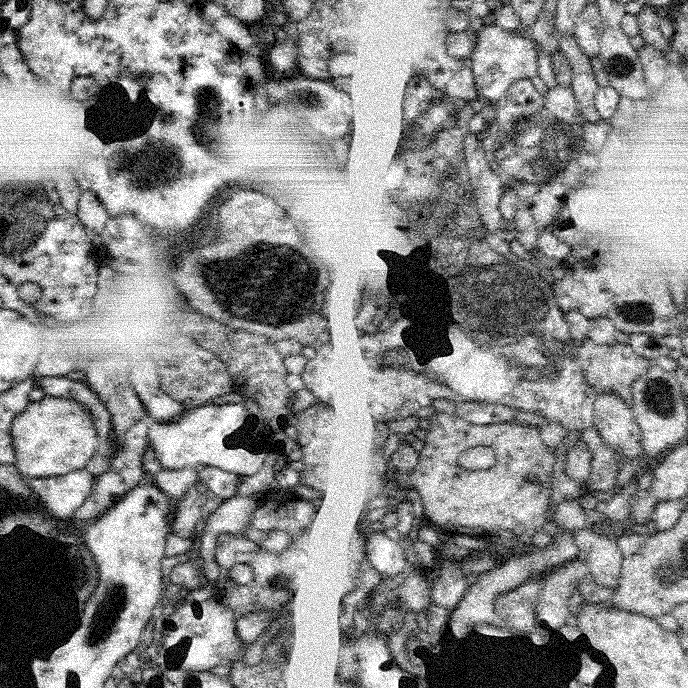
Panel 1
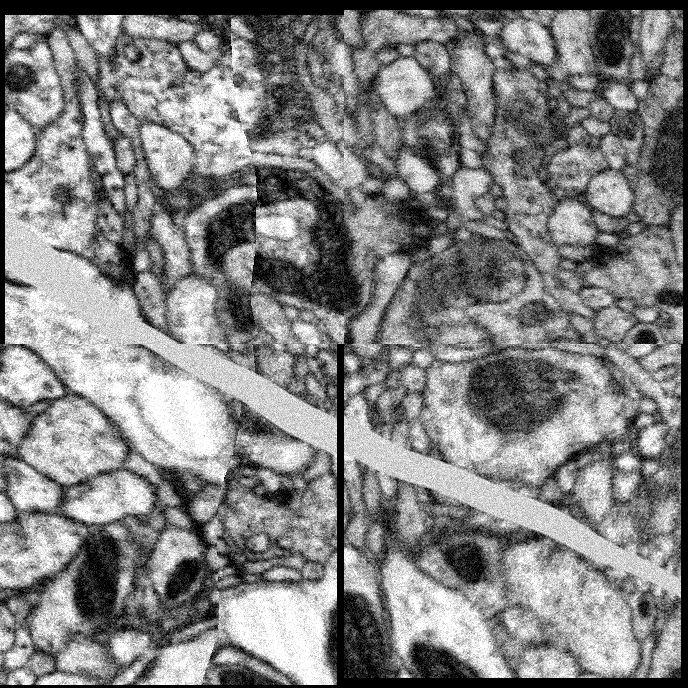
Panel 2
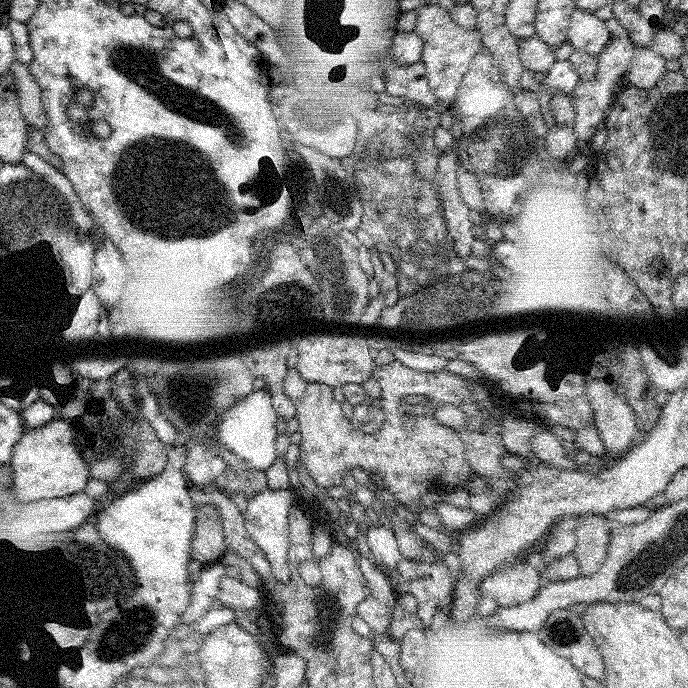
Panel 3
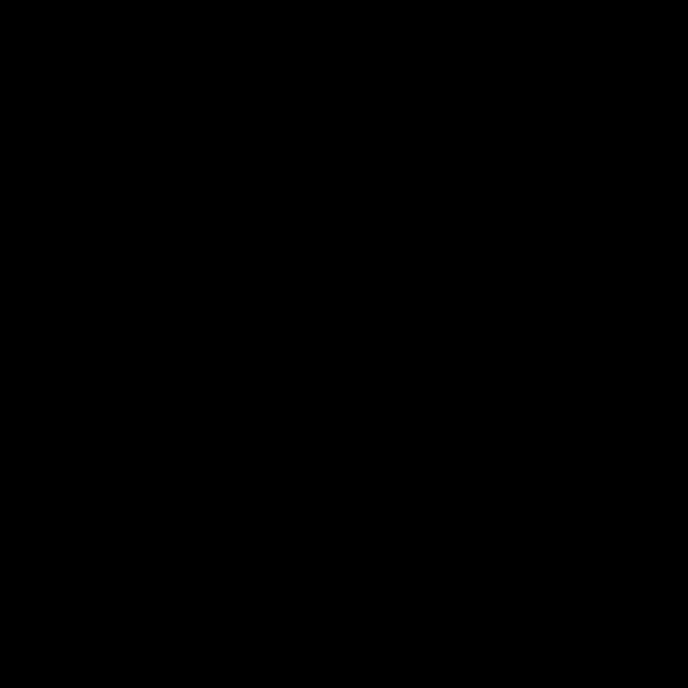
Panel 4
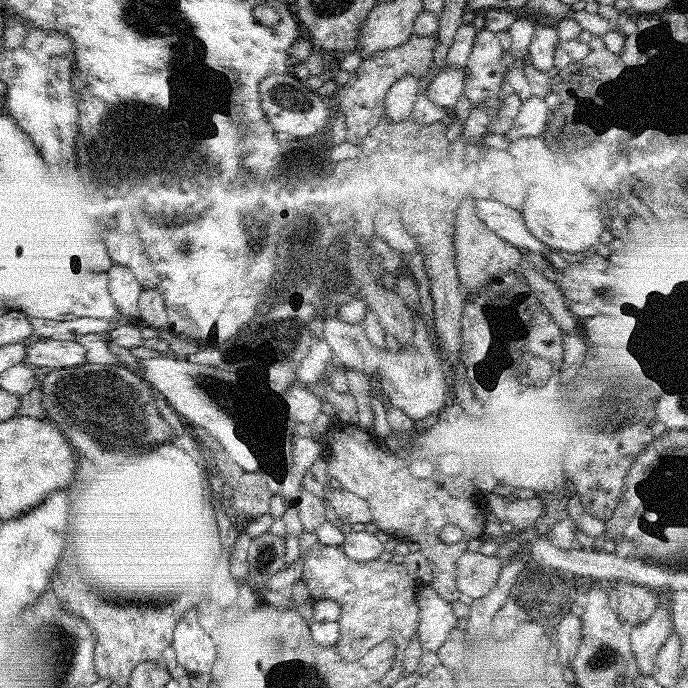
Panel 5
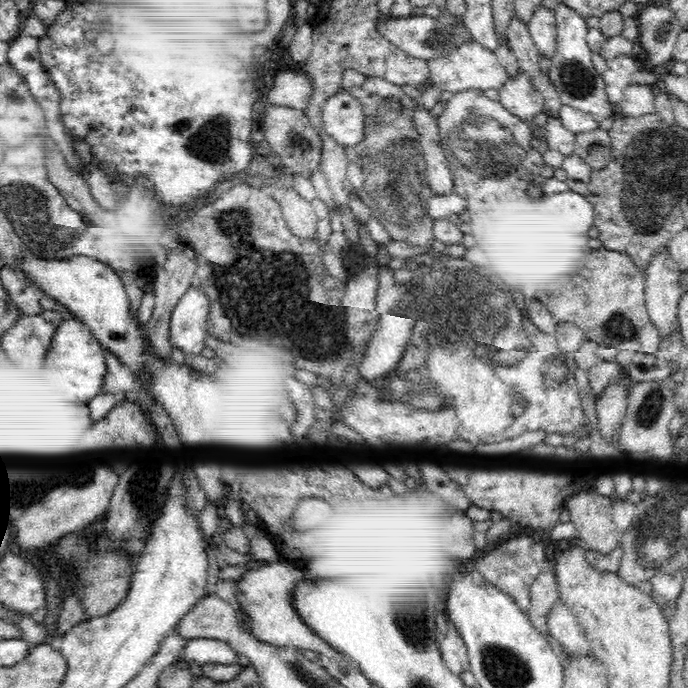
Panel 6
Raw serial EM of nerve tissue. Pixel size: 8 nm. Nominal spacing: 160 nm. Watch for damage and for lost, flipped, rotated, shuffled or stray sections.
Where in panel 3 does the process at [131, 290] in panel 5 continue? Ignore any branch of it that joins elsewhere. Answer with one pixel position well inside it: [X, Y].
[111, 279]

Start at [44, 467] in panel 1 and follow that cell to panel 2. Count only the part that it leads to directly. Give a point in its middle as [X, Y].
[73, 441]

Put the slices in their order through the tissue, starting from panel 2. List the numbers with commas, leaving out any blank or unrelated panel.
2, 6, 1, 3, 5

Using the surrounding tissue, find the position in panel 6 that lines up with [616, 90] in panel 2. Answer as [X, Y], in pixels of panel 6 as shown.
[583, 117]

